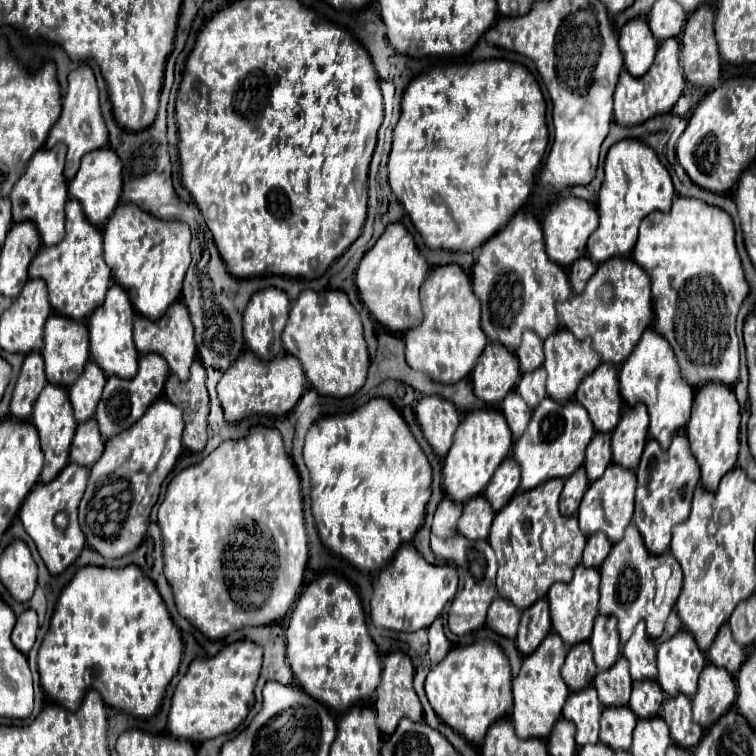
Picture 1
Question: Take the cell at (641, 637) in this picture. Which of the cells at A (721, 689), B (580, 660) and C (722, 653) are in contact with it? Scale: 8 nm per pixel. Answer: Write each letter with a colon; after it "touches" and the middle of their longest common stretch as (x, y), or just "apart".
A: apart
B: apart
C: apart

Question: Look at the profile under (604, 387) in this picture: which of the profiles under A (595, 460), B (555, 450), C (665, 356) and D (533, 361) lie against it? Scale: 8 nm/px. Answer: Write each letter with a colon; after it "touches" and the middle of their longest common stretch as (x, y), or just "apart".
A: touches (603, 431)
B: touches (587, 413)
C: touches (618, 387)
D: apart

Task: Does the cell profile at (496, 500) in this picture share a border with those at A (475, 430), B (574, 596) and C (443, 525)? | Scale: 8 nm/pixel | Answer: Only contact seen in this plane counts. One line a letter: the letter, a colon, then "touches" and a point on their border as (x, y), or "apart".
A: touches (494, 472)
B: apart
C: apart

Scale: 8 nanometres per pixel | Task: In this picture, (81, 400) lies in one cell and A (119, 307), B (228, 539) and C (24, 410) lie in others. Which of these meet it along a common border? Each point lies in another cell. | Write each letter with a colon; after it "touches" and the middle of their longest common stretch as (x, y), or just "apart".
A: touches (100, 366)
B: apart
C: apart

